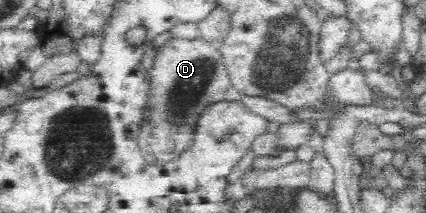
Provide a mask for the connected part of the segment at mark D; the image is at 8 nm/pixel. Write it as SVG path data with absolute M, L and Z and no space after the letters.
M202 37L187 41L185 39L171 38L155 52L153 65L145 70L148 85L148 97L142 109L142 123L139 127L137 141L147 159L147 163L167 163L177 159L183 151L193 149L197 139L197 127L201 117L207 113L209 107L215 103L227 101L229 103L242 103L243 93L237 91L230 80L225 64L222 63L221 54L213 41L207 42Z

